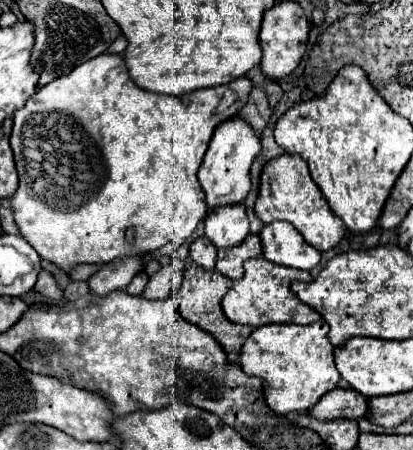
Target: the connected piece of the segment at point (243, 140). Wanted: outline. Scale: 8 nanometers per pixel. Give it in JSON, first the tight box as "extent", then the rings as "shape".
{"extent":[198,116,262,208],"shape":[[[234,116],[228,118],[224,124],[218,124],[214,130],[214,136],[210,140],[210,146],[206,150],[204,162],[198,170],[198,180],[206,192],[206,202],[208,208],[222,206],[222,204],[240,204],[250,192],[250,166],[254,158],[260,154],[262,144],[260,144],[260,134],[242,118]]]}

